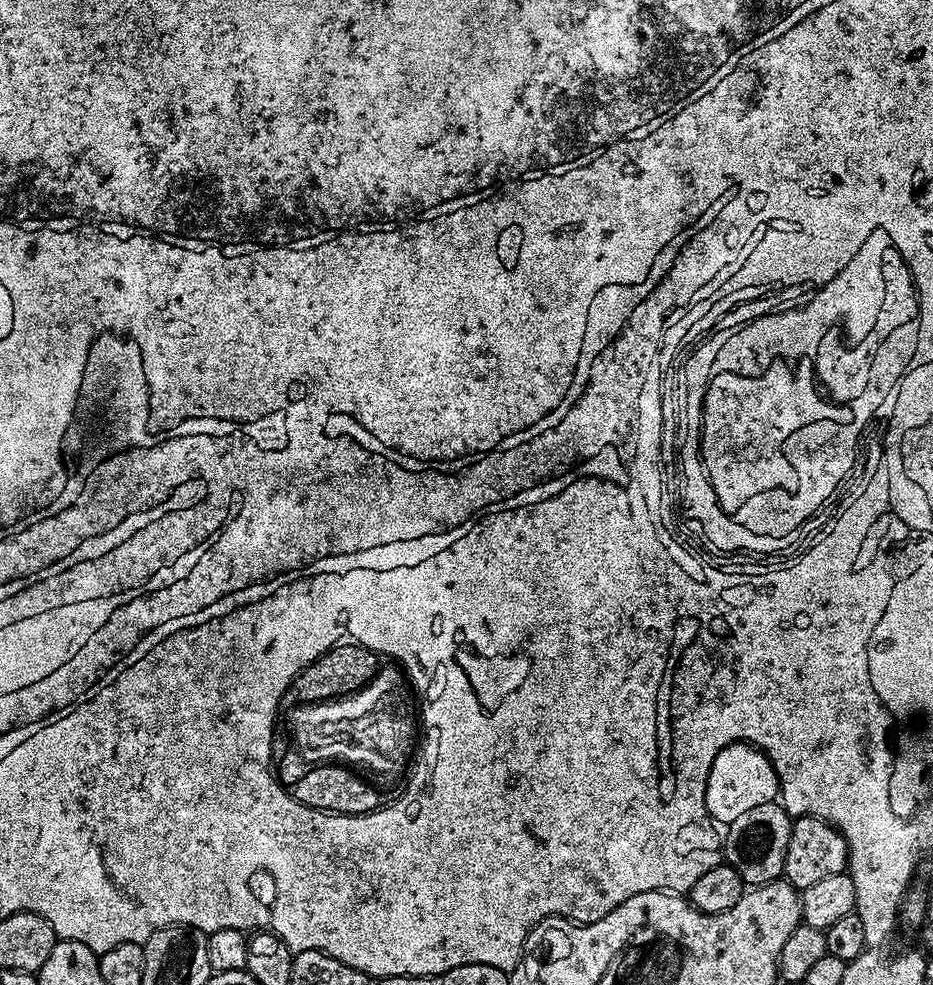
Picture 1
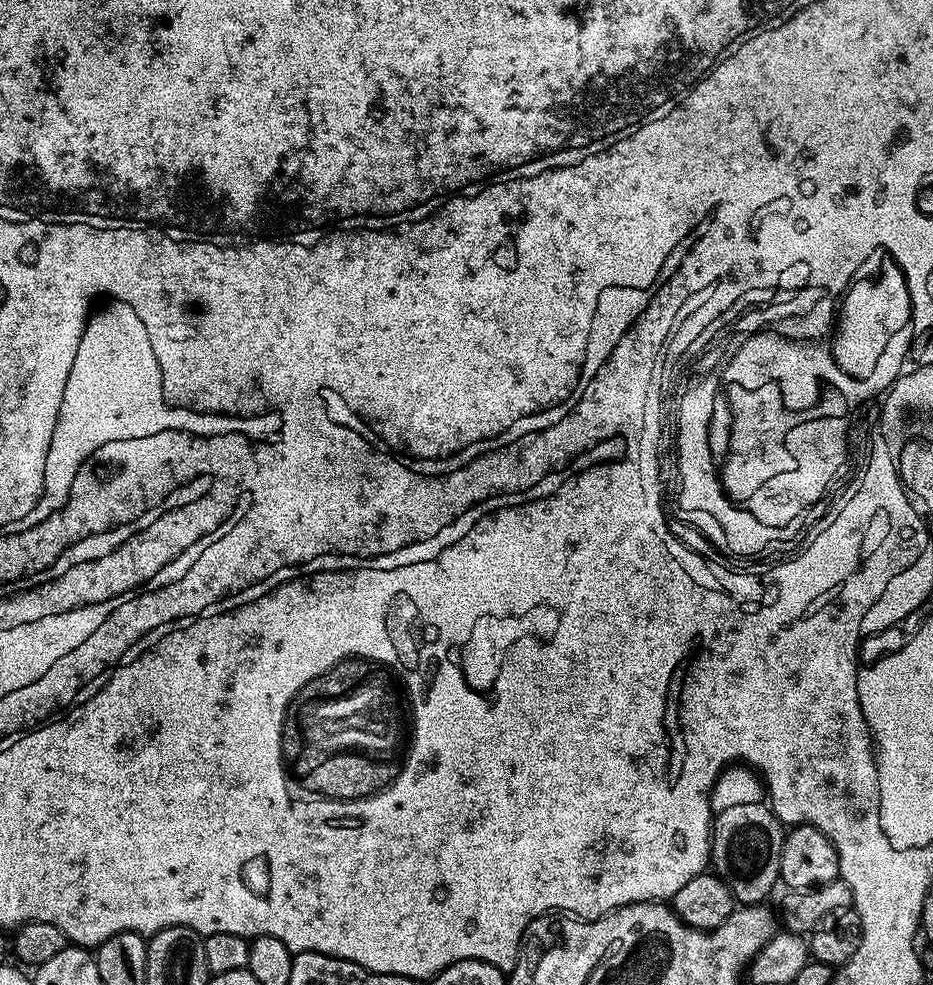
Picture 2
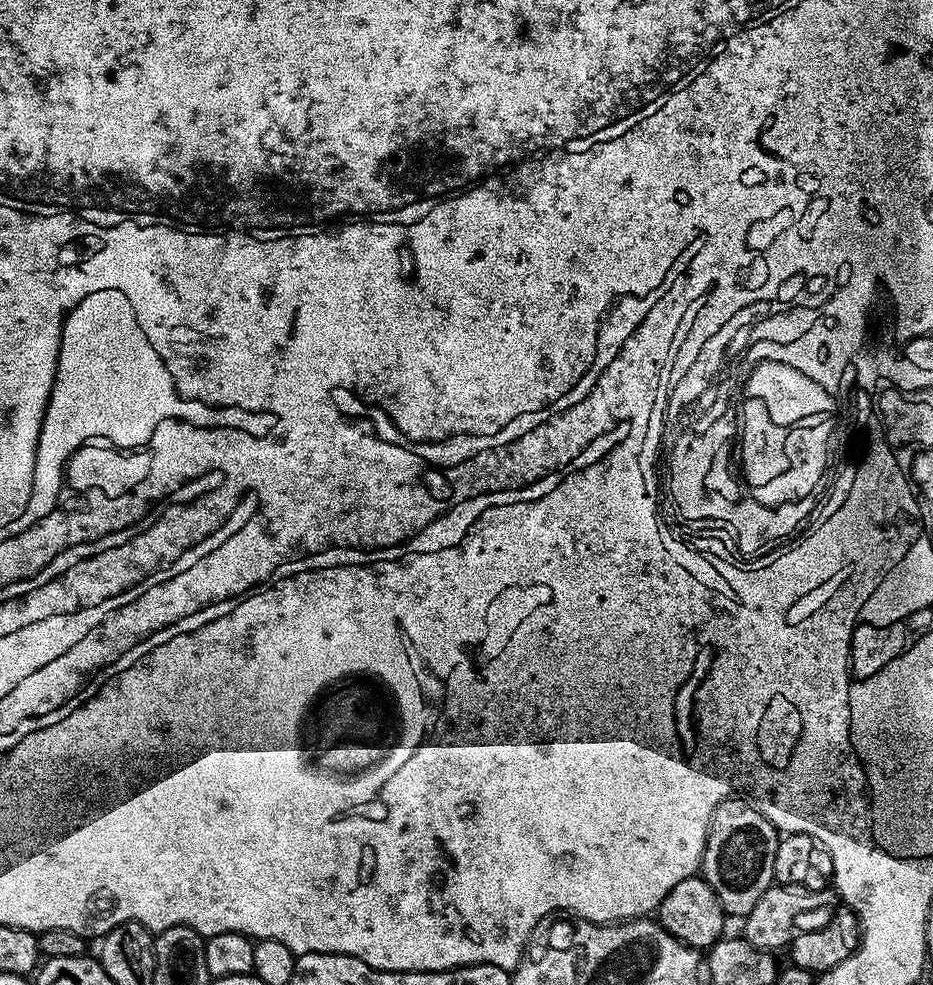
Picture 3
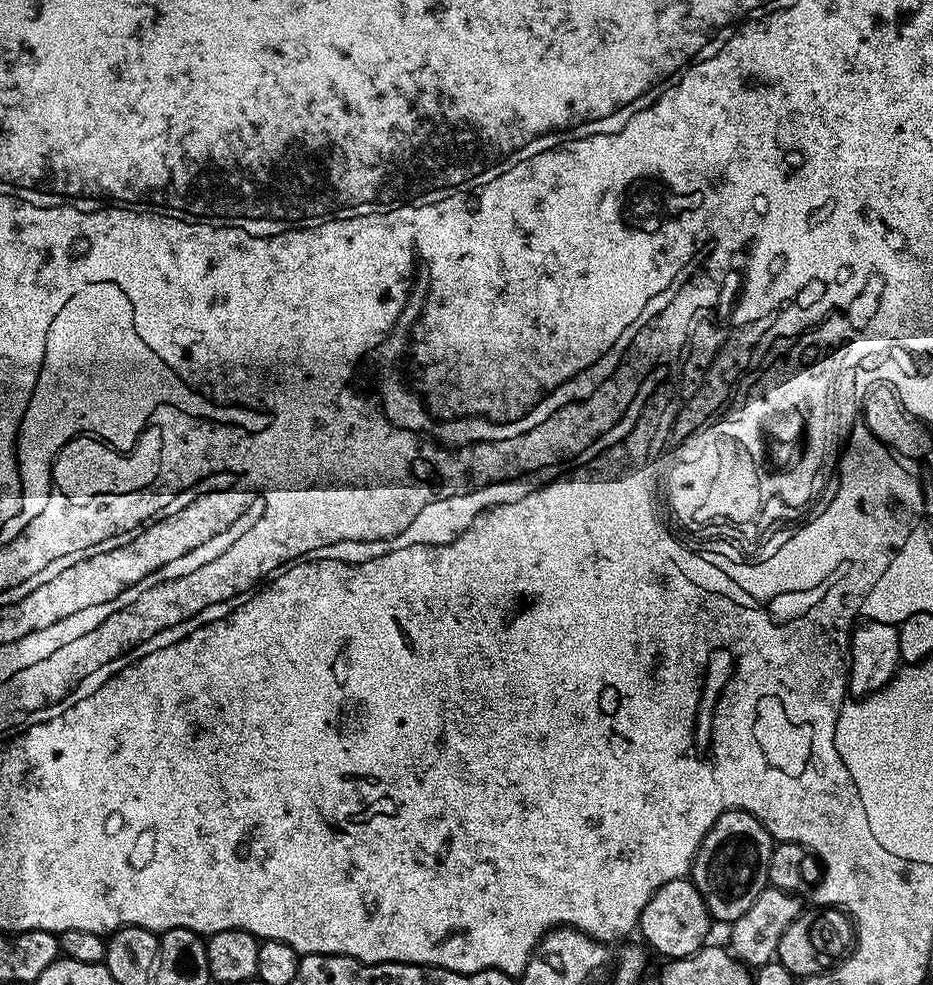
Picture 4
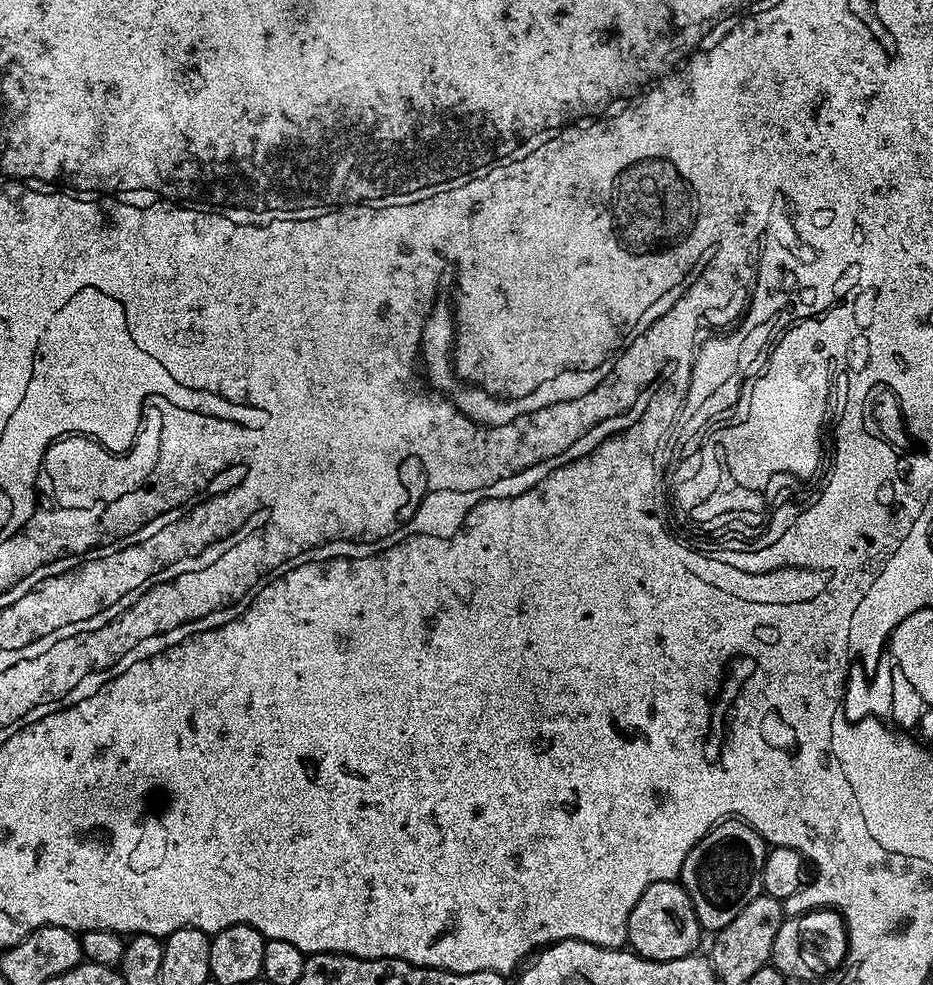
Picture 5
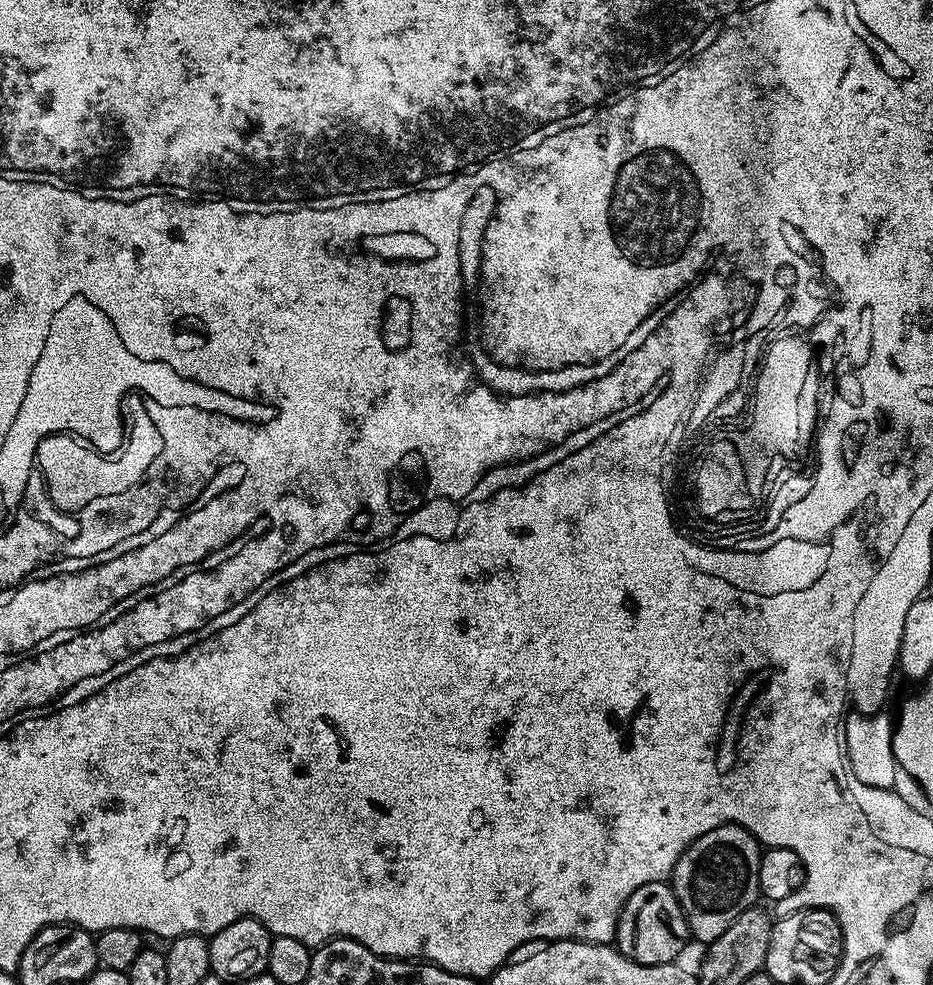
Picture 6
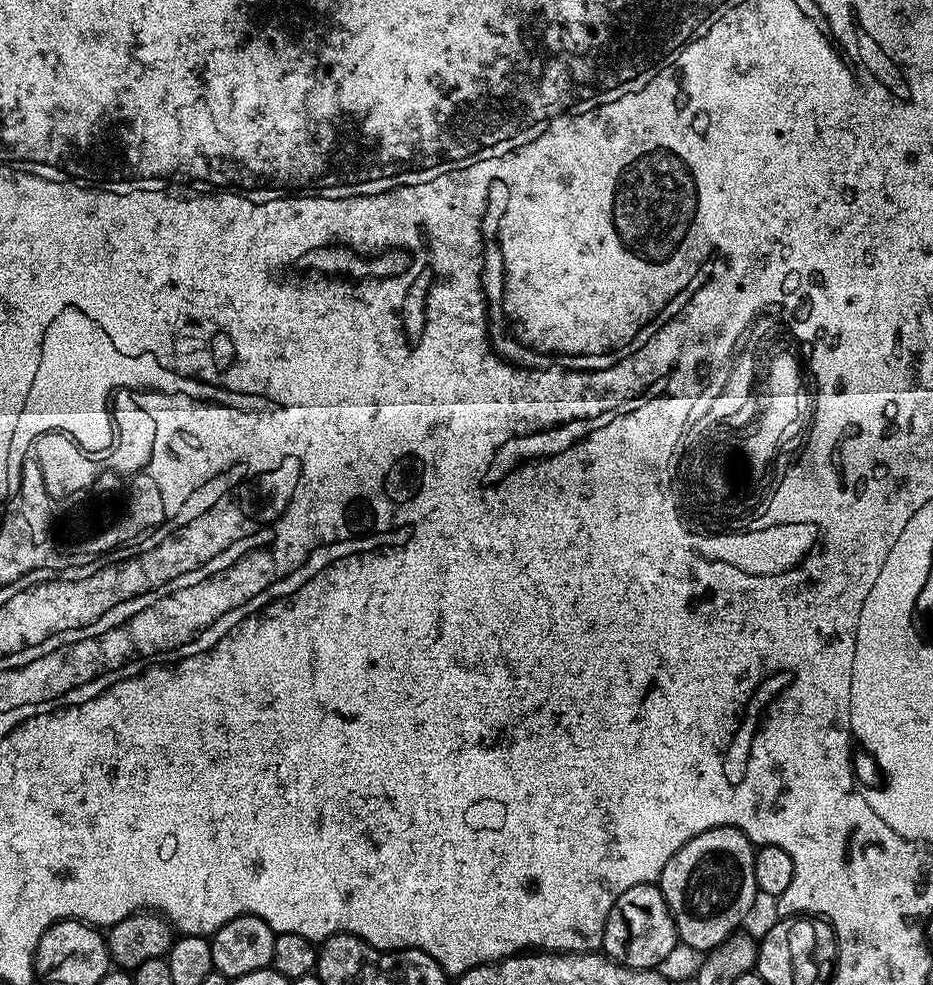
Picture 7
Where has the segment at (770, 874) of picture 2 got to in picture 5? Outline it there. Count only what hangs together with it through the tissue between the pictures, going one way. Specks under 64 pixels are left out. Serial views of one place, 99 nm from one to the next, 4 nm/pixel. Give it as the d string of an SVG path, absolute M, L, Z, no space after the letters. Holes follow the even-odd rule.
M729 818L711 828L686 854L678 880L690 894L694 914L705 933L715 934L730 926L763 893L762 866L768 849L766 841L749 824Z

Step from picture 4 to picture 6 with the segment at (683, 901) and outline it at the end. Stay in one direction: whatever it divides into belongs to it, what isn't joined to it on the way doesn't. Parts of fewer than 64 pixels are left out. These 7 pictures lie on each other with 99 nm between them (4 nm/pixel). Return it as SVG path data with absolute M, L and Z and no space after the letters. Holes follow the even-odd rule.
M659 880L638 886L616 923L616 951L639 964L670 964L681 959L680 951L687 944L690 944L688 923L671 883Z

